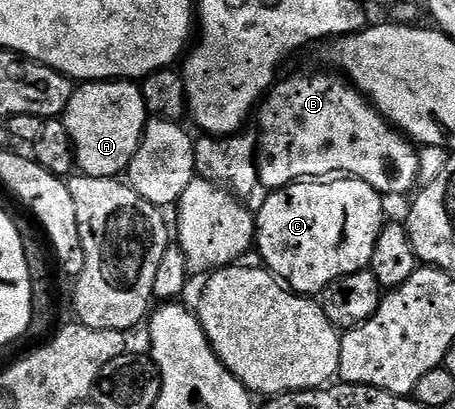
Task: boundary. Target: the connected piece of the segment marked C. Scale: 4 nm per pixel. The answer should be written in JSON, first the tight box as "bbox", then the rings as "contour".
{"bbox":[256,177,387,249],"contour":[[[358,177],[306,179],[268,194],[261,214],[256,214],[256,248],[260,249],[375,249],[387,224],[382,194]]]}

